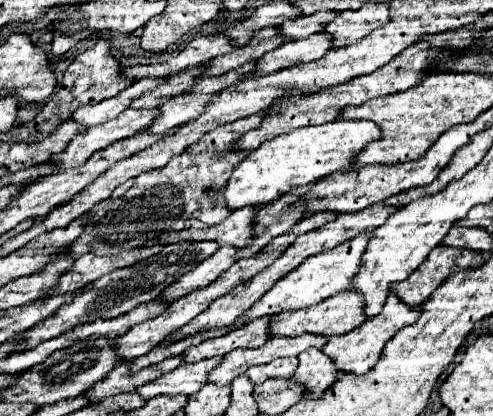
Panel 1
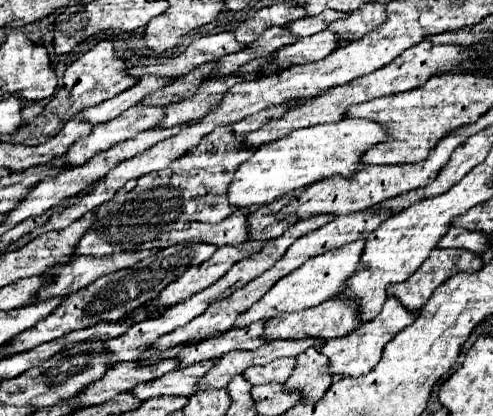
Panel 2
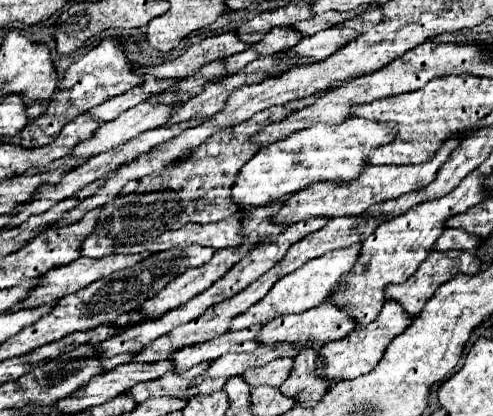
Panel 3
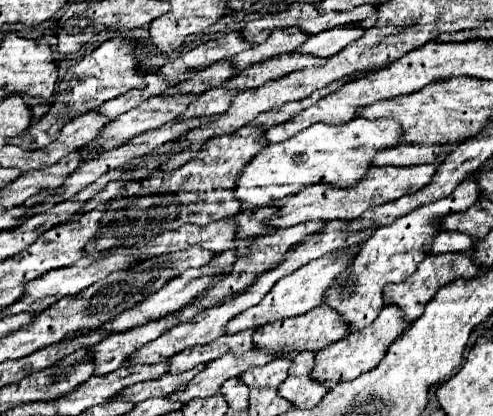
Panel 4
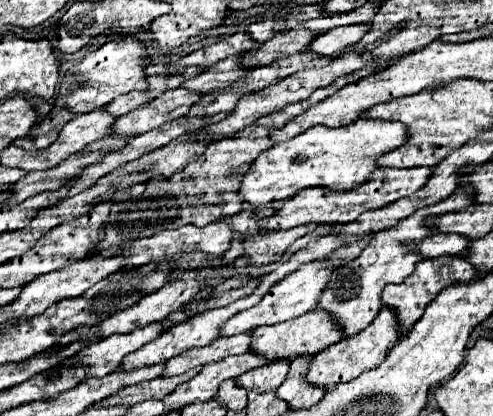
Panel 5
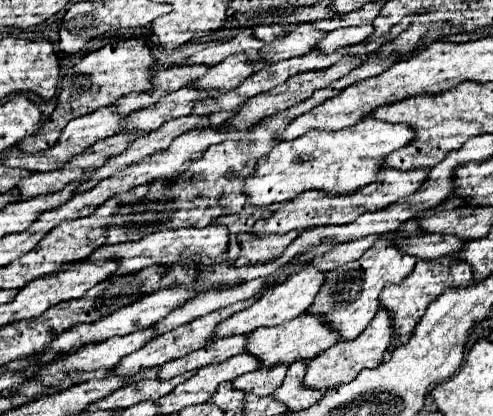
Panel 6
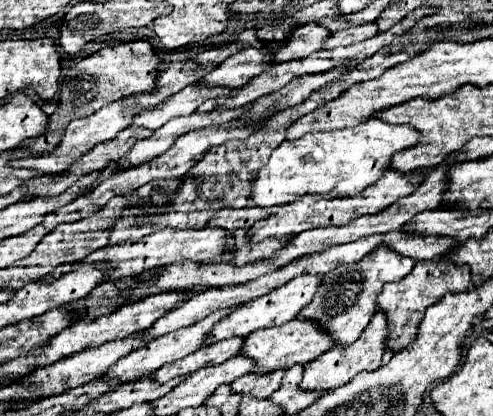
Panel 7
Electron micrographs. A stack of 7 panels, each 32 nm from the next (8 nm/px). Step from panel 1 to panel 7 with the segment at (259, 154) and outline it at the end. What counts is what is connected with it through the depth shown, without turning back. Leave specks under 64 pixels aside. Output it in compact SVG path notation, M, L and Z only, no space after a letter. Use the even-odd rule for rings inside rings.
M370 118L354 128L312 132L304 134L300 140L284 140L252 182L252 204L278 206L286 204L286 196L304 194L328 194L330 198L356 196L364 188L372 186L382 172L392 166L392 156L396 152L416 144L420 144L420 132L416 132L412 126L394 126L378 118Z

